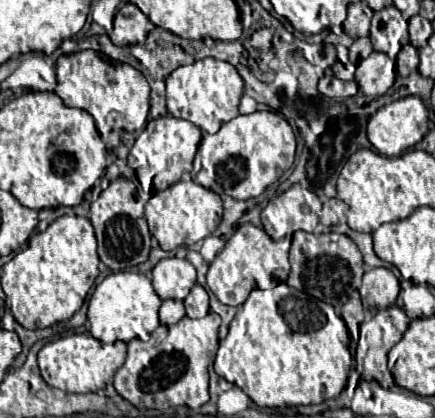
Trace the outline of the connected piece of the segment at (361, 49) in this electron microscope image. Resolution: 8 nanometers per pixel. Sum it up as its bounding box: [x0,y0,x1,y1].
[349,37,373,64]

